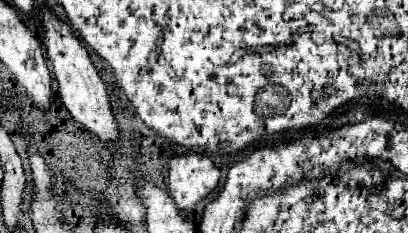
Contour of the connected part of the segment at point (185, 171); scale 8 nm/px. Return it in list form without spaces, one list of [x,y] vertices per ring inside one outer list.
[[[200,153],[174,155],[168,163],[168,185],[180,209],[192,209],[200,199],[216,189],[220,171],[210,157]]]

